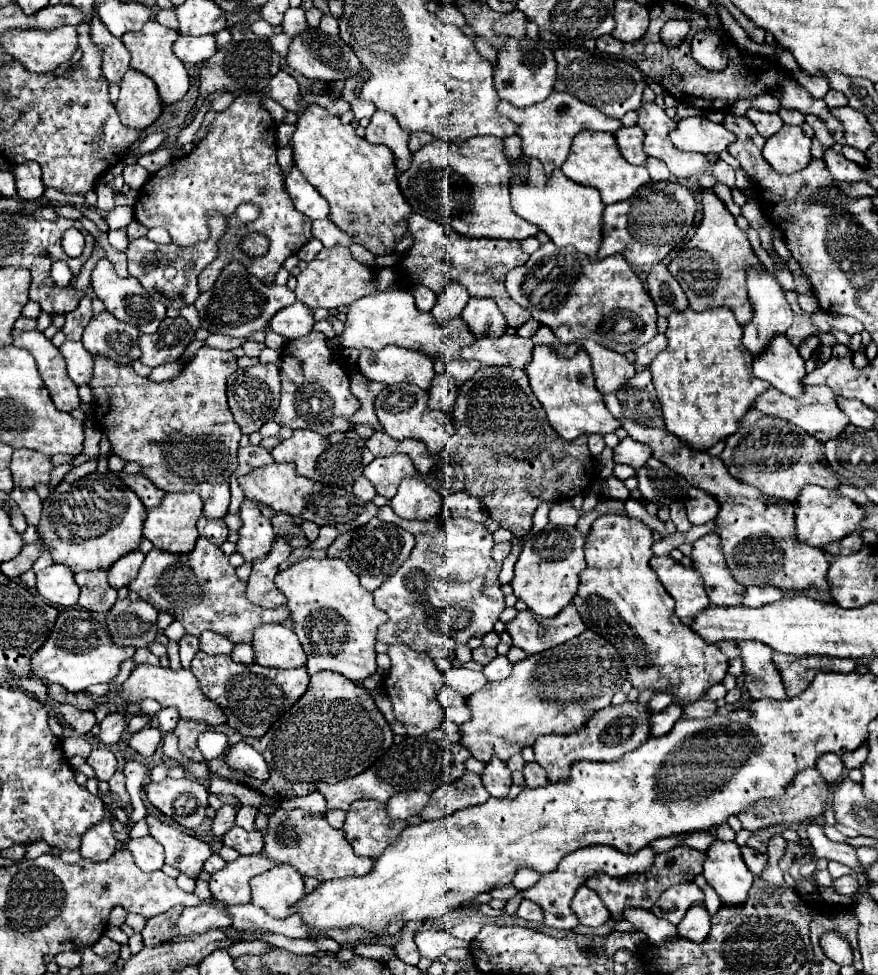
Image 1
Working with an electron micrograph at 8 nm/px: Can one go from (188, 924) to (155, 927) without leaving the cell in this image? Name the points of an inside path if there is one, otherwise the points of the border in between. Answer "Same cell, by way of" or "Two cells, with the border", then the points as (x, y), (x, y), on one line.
Two cells, with the border (172, 938), (173, 929), (176, 927), (177, 921), (180, 919), (180, 916), (182, 915), (182, 912), (184, 911), (185, 907)

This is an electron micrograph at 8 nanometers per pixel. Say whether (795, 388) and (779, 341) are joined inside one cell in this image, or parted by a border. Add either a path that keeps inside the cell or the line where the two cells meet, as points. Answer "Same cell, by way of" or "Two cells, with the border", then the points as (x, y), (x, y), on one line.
Same cell, by way of (782, 366)

